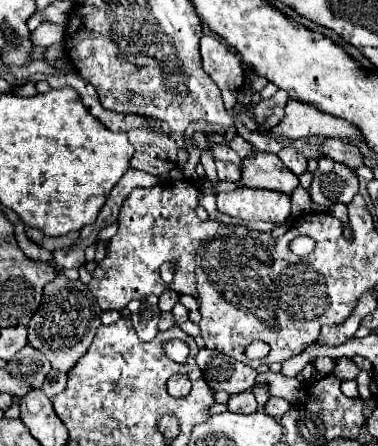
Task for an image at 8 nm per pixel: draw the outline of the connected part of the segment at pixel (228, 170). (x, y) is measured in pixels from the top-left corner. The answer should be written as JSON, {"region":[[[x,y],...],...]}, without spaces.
{"region":[[[216,161],[216,169],[218,169],[218,177],[220,177],[220,181],[240,181],[240,177],[242,177],[240,167],[234,165],[234,163]]]}

